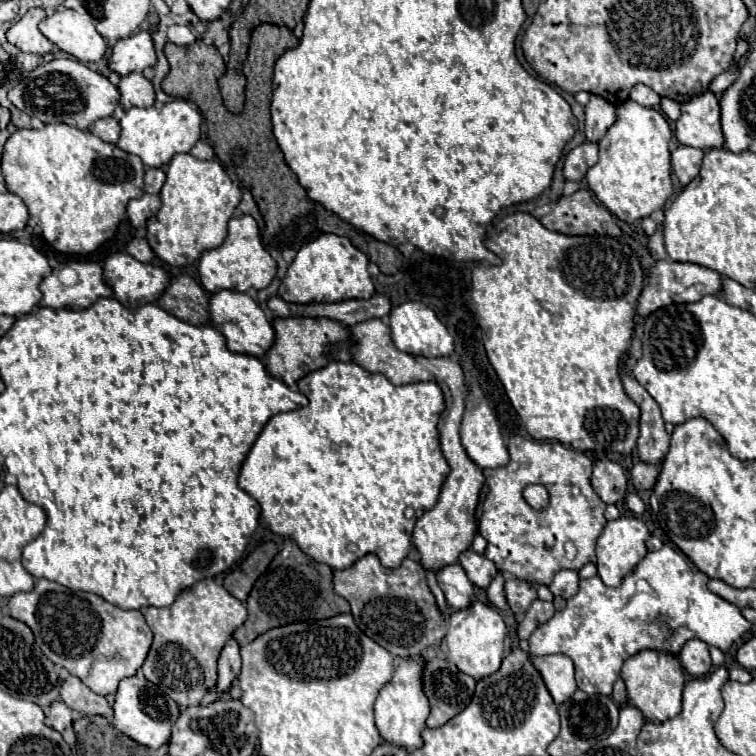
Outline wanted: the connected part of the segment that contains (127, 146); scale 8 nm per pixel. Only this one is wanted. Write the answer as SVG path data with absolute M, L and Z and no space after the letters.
M173 100L169 104L151 108L131 108L121 118L121 136L117 146L129 154L135 154L149 168L163 168L171 162L175 154L189 152L201 136L201 114L199 110L185 102Z

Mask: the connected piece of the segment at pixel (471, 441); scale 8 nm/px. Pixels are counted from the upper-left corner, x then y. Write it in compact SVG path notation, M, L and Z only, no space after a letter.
M479 388L467 396L467 408L461 422L461 444L479 468L499 468L509 462L507 444L503 442L497 418Z

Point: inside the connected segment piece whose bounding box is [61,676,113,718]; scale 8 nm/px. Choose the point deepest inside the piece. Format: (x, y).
(75, 694)

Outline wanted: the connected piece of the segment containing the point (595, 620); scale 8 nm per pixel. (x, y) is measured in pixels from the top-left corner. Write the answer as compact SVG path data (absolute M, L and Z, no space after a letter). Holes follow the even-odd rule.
M663 546L653 552L653 564L669 564L669 570L665 568L663 574L663 566L661 570L659 566L653 566L653 574L649 574L649 580L653 578L653 584L649 586L651 598L633 598L633 582L609 588L599 576L581 580L579 592L567 600L567 608L555 612L547 624L541 624L529 636L529 652L533 656L567 654L575 662L577 686L583 692L611 696L613 684L619 678L625 660L645 648L677 654L687 640L701 638L709 646L717 646L725 652L751 628L735 604L723 600L707 588L709 576L699 572L673 548ZM671 628L677 632L673 640L667 642L667 632Z

